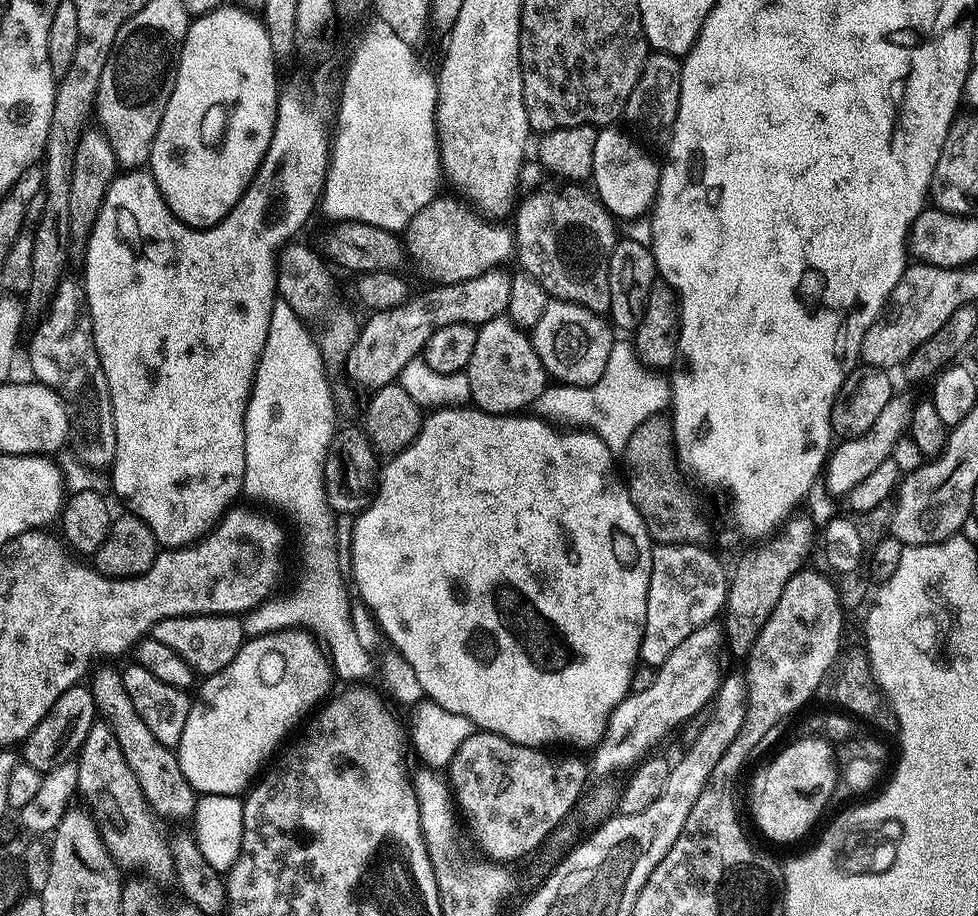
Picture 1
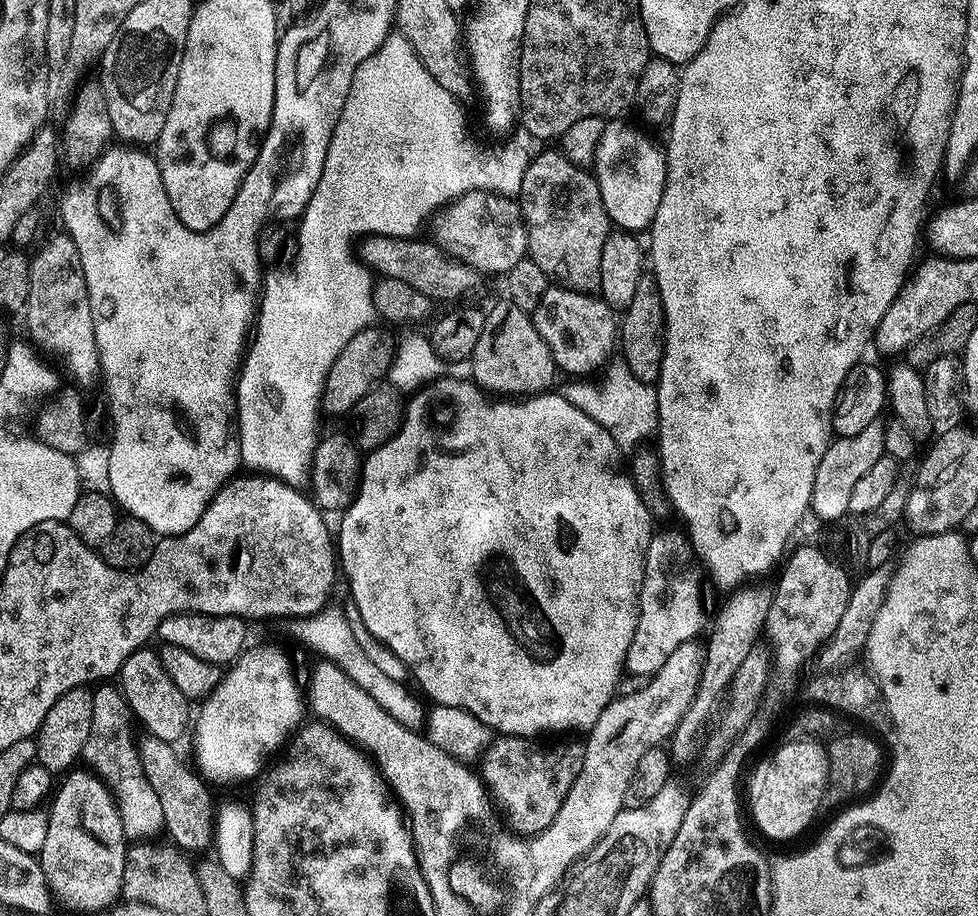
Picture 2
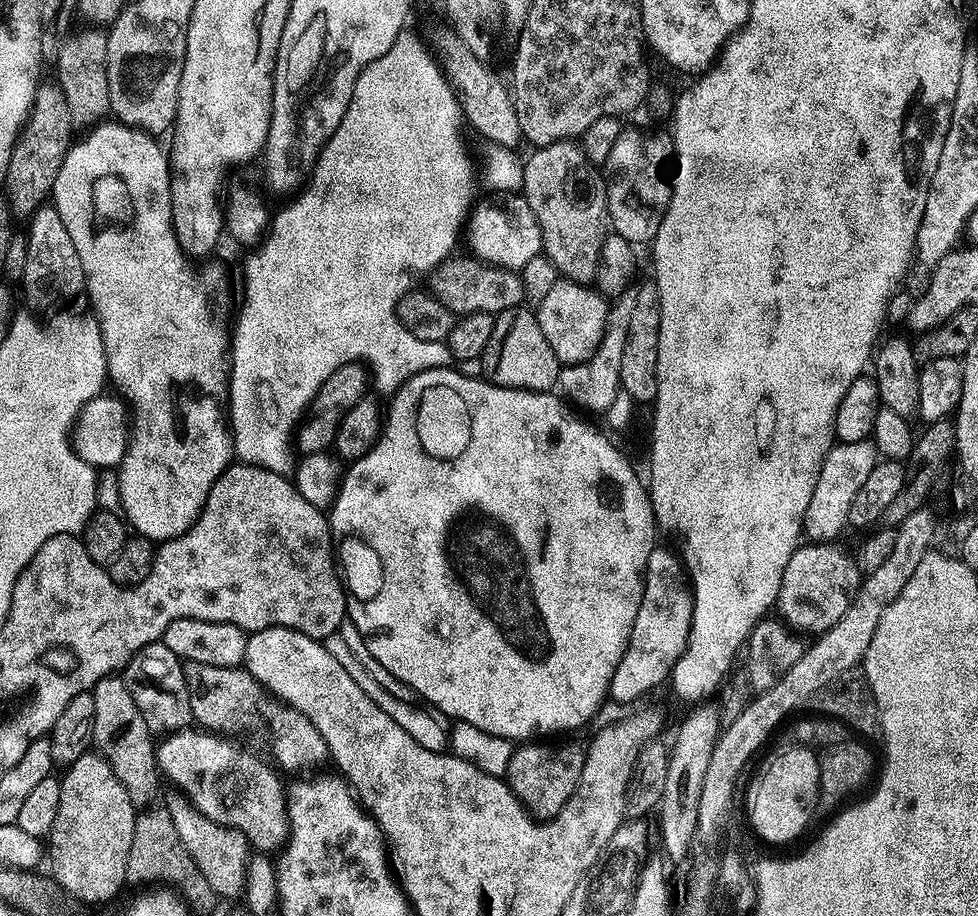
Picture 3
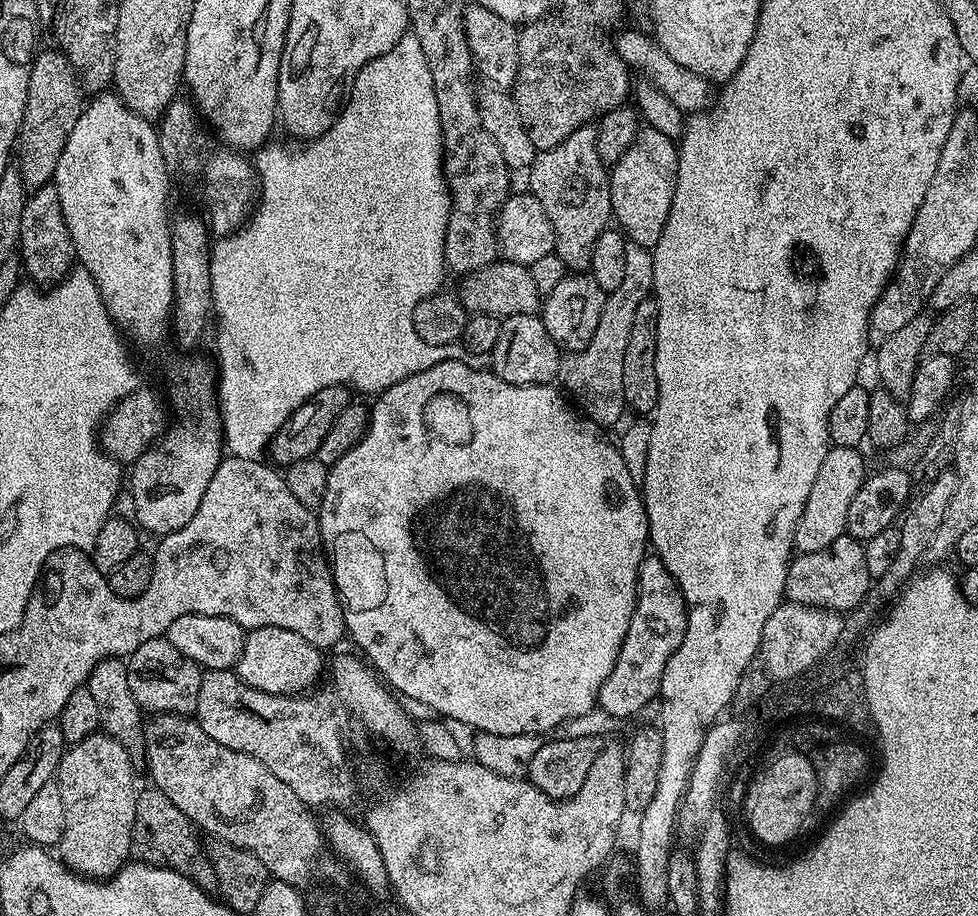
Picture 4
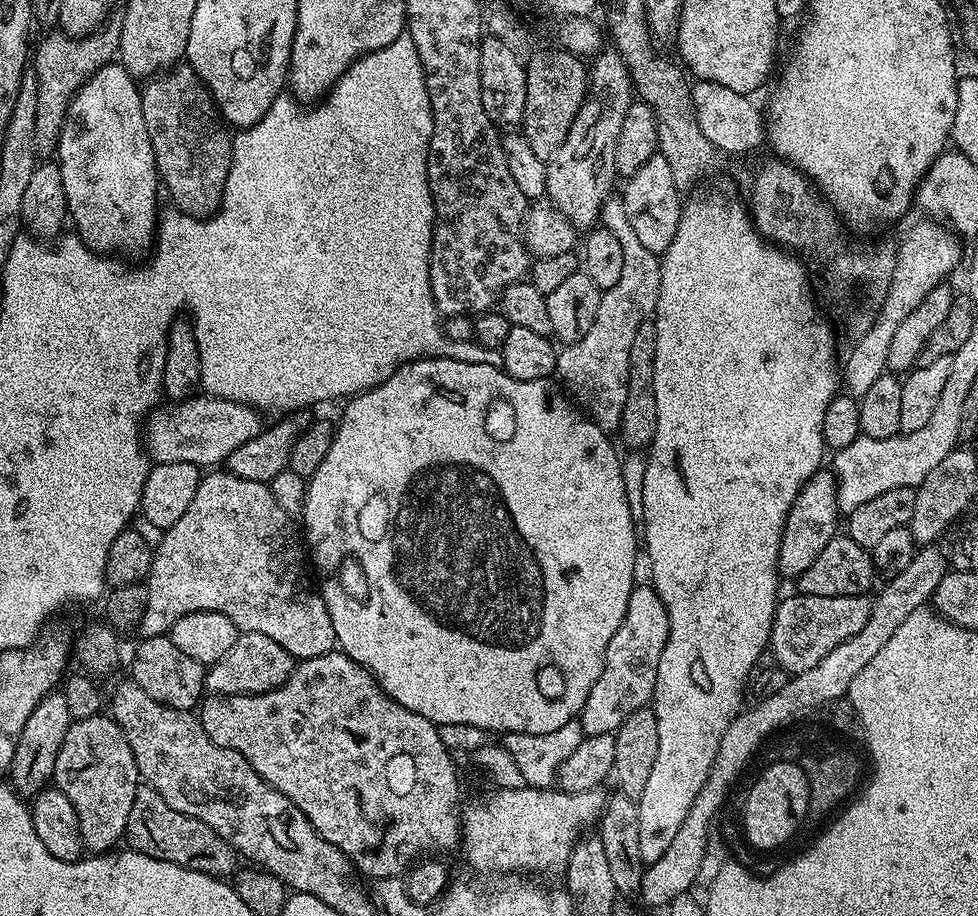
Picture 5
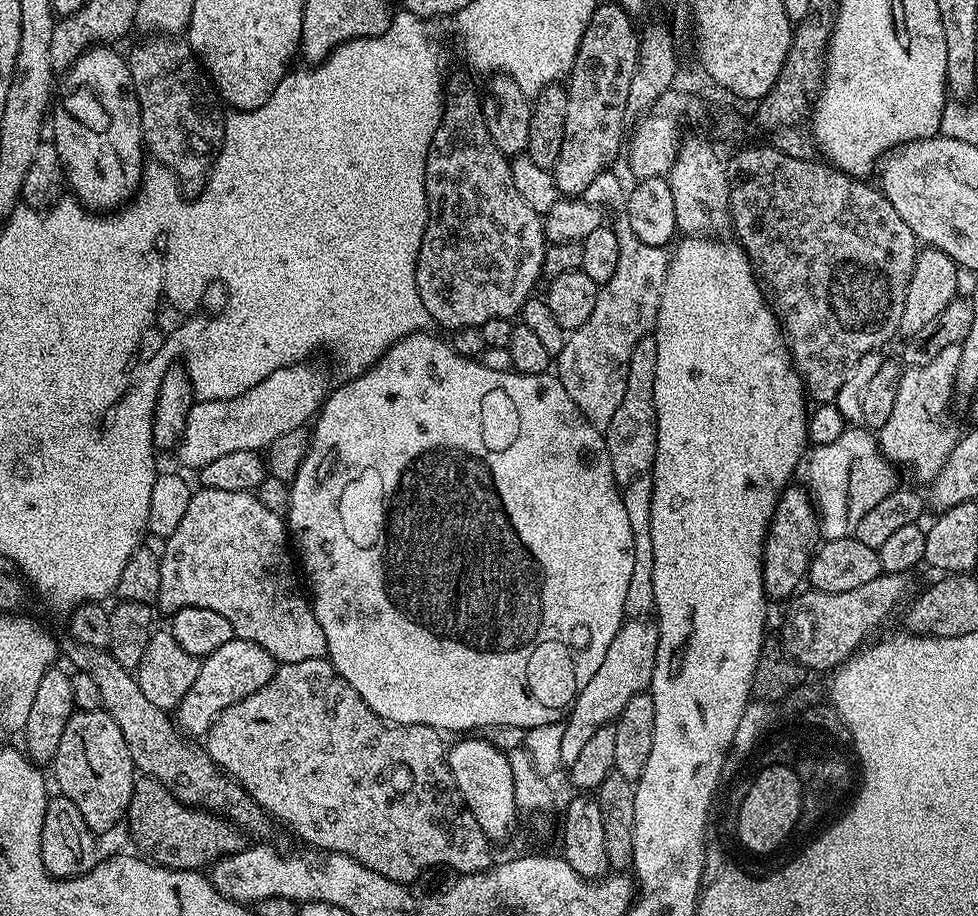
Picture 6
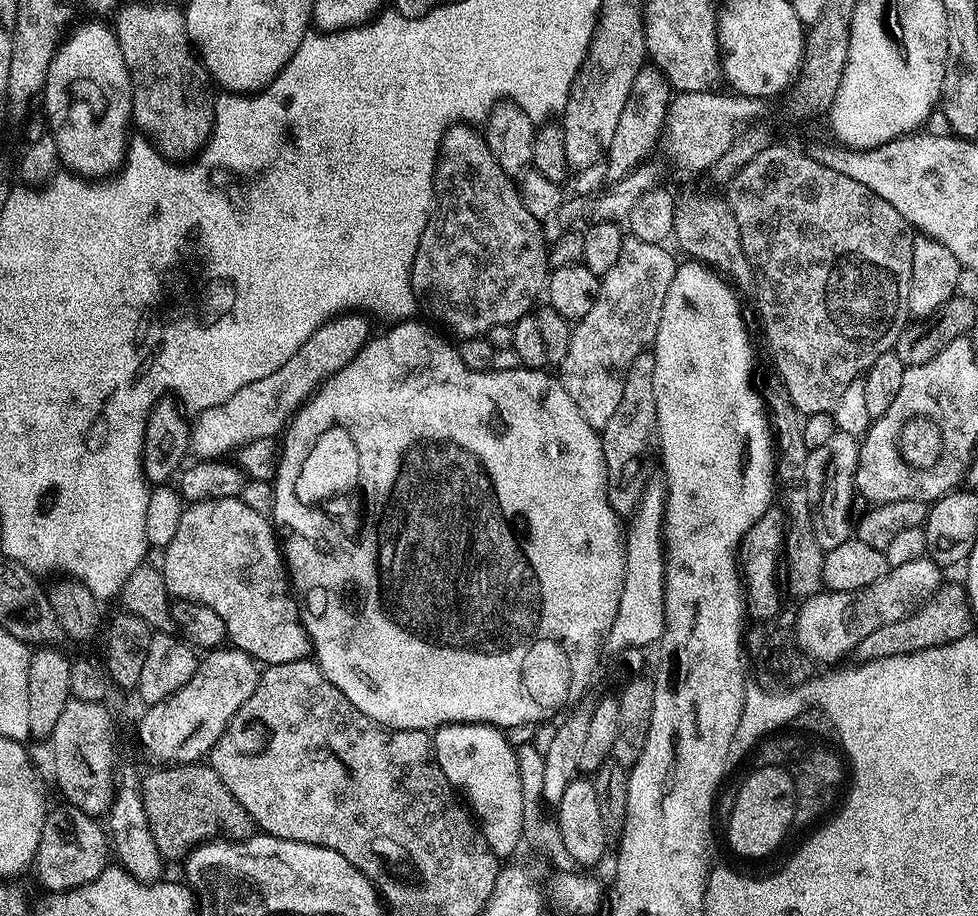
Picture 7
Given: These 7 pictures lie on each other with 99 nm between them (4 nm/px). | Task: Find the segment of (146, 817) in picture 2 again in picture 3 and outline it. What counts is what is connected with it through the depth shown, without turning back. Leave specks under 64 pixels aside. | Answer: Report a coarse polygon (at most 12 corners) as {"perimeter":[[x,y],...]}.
{"perimeter":[[123,675],[94,698],[95,751],[148,806],[162,773],[154,734]]}

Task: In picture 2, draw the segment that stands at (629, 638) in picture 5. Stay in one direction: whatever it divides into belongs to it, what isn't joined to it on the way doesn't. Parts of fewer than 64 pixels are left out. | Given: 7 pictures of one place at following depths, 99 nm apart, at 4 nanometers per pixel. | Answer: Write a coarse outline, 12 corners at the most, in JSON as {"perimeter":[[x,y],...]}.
{"perimeter":[[653,531],[625,669],[650,678],[703,633],[706,572]]}

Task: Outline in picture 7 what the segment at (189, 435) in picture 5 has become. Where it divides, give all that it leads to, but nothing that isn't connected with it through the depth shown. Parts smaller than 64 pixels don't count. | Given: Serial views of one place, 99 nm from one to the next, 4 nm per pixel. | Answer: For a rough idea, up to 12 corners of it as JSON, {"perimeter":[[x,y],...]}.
{"perimeter":[[334,316],[274,374],[205,408],[200,458],[283,433],[301,404],[370,339]]}

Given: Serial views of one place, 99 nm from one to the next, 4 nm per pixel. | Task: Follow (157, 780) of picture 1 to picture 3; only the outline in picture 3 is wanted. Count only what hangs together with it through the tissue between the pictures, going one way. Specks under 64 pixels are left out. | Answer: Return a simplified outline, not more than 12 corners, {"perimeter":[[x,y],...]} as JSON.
{"perimeter":[[179,790],[166,807],[217,897],[239,897],[248,839]]}

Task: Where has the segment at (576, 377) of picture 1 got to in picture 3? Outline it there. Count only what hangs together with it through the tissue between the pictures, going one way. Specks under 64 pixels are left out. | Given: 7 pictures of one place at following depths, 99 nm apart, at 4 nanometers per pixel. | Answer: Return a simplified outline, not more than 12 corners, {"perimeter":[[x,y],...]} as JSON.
{"perimeter":[[557,279],[535,305],[561,365],[586,362],[606,330],[609,301]]}

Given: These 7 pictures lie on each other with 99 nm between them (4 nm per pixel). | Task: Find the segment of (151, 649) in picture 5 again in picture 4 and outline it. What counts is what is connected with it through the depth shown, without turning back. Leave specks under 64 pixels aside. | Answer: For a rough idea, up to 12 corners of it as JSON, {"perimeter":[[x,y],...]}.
{"perimeter":[[167,638],[127,657],[145,713],[195,713],[202,670]]}

